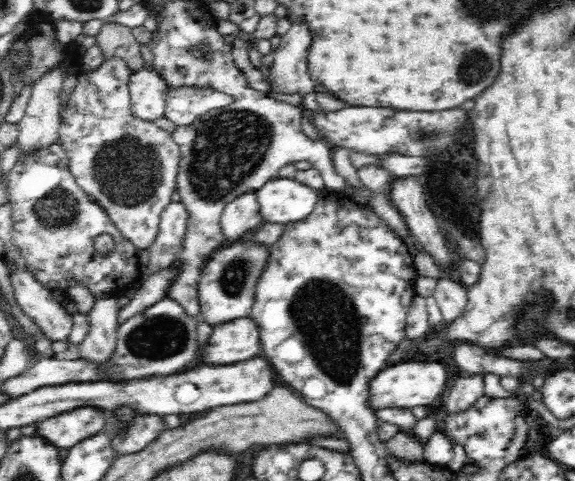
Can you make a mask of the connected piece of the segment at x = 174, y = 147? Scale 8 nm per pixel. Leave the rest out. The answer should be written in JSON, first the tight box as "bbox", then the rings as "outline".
{"bbox":[58,56,182,251],"outline":[[[120,56],[106,57],[97,69],[84,71],[70,95],[70,100],[61,109],[58,141],[68,154],[69,170],[78,185],[107,211],[118,231],[140,251],[150,248],[159,232],[162,212],[172,203],[182,154],[181,142],[172,133],[156,127],[154,121],[146,121],[145,118],[133,114],[129,92],[132,73],[128,61]]]}

